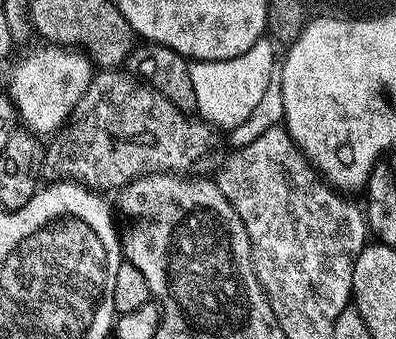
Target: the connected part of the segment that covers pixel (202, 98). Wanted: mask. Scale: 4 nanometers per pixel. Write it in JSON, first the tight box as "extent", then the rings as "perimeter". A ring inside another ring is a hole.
{"extent":[190,36,277,132],"perimeter":[[[264,36],[257,40],[257,44],[253,44],[253,48],[249,48],[249,52],[241,52],[241,56],[230,58],[229,60],[217,60],[216,62],[196,62],[190,63],[191,79],[193,80],[193,96],[195,97],[195,110],[198,117],[202,118],[205,122],[210,122],[216,128],[222,128],[224,131],[230,132],[237,124],[241,124],[241,120],[249,117],[249,112],[253,112],[253,108],[261,101],[261,95],[265,92],[265,88],[269,88],[269,80],[276,77],[277,74],[277,58],[275,62],[275,49],[276,43],[270,37]]]}

